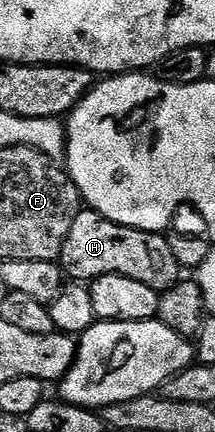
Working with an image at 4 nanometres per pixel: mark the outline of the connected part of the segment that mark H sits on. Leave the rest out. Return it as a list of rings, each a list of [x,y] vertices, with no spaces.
[[[83,208],[73,221],[57,261],[63,267],[64,275],[80,284],[89,284],[101,276],[120,274],[129,276],[129,280],[141,280],[141,284],[149,284],[149,288],[162,292],[181,281],[181,267],[166,236],[122,226],[90,208]]]

